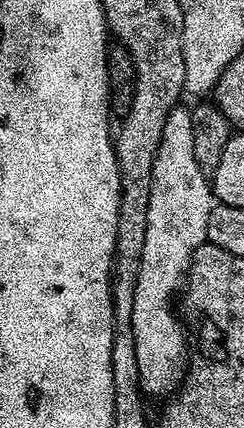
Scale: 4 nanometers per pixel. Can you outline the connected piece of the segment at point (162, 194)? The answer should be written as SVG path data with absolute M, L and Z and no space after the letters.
M178 107L171 111L167 123L163 127L163 139L159 143L159 151L155 155L155 167L151 175L151 204L147 207L147 239L143 242L143 259L139 263L139 279L135 283L135 307L131 311L131 327L135 335L135 354L139 363L139 375L141 376L141 391L146 398L165 397L169 399L176 394L181 388L186 376L187 366L190 364L190 354L185 354L185 329L181 326L181 321L177 318L177 313L173 310L173 296L182 292L183 286L187 281L189 266L193 264L193 253L200 245L206 244L205 236L207 235L207 218L211 216L211 207L215 204L213 195L213 186L210 178L199 171L199 163L195 163L195 146L193 146L191 136L191 112L188 108Z

